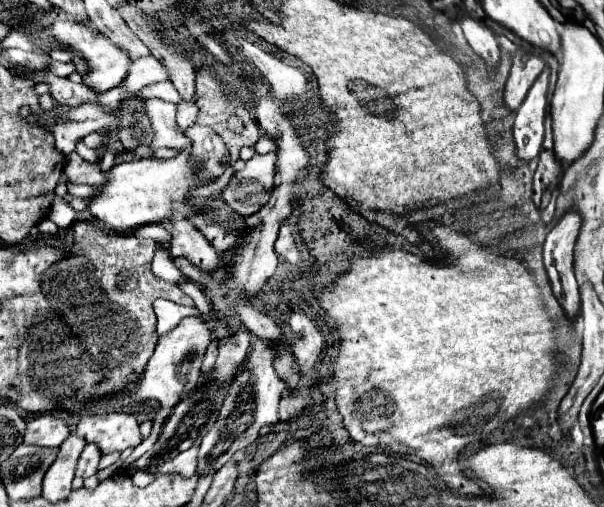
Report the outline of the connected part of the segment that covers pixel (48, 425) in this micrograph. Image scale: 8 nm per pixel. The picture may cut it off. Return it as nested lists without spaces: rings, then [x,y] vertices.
[[[40,414],[32,420],[28,420],[28,428],[26,428],[26,434],[24,434],[24,444],[58,448],[68,438],[68,434],[70,434],[70,430],[64,424],[64,420],[60,420],[52,414]]]

